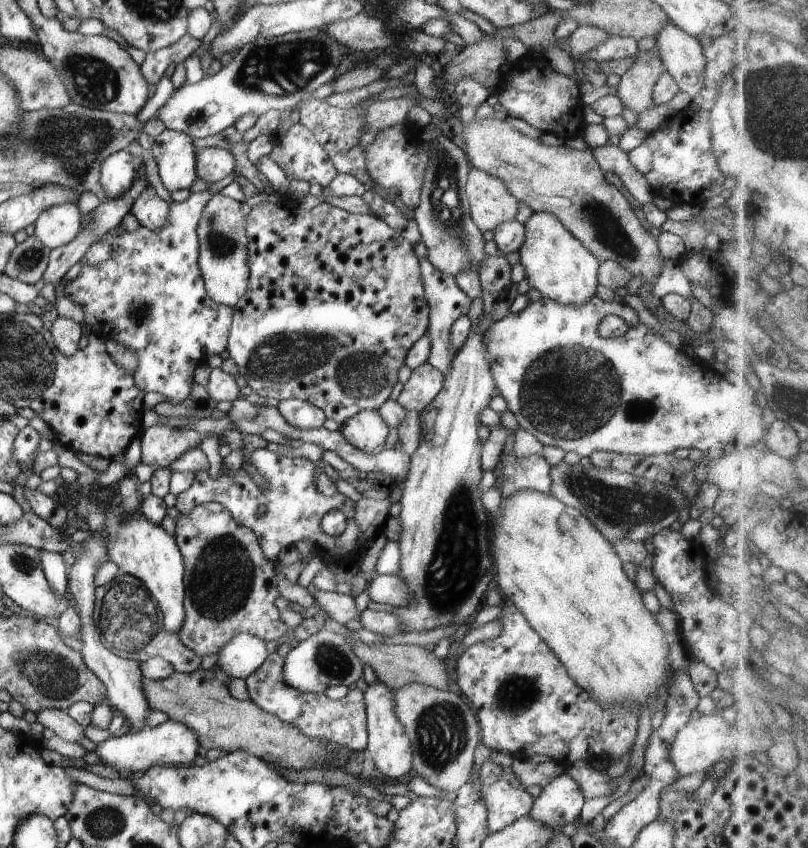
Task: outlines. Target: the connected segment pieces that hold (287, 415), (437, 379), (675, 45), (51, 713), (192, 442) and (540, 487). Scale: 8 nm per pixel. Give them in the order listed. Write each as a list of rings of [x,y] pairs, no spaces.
[[[297,398],[281,400],[277,409],[292,426],[299,429],[320,428],[327,419],[326,413],[321,408]]]
[[[430,363],[413,368],[411,376],[403,385],[397,401],[407,411],[422,412],[434,400],[444,386],[444,376]]]
[[[672,22],[661,28],[655,40],[659,58],[679,84],[679,90],[697,96],[706,85],[707,60],[700,41]]]
[[[46,709],[37,714],[37,721],[43,724],[48,734],[57,734],[66,742],[79,742],[85,735],[85,727],[80,726],[62,709]]]
[[[154,425],[140,434],[141,462],[158,468],[169,468],[187,450],[195,449],[205,434],[192,429],[175,429],[170,425]]]
[[[513,450],[504,451],[495,468],[500,470],[498,483],[502,499],[526,489],[551,495],[551,466],[541,454],[522,458]]]

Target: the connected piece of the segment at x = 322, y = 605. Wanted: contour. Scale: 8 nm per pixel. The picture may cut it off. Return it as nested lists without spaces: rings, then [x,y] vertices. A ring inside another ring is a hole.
[[[317,591],[313,597],[315,605],[320,611],[324,611],[336,622],[345,625],[348,620],[360,618],[360,612],[356,610],[354,599],[350,595],[343,595],[334,591]]]

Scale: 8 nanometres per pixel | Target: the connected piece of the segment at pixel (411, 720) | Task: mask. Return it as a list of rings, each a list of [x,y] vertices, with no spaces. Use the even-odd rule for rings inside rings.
[[[410,683],[395,690],[395,711],[398,720],[404,725],[406,734],[411,740],[414,775],[426,780],[430,786],[444,790],[444,792],[458,791],[461,786],[469,782],[471,768],[474,765],[474,749],[481,740],[479,722],[475,712],[466,702],[464,696],[441,691],[434,687]]]

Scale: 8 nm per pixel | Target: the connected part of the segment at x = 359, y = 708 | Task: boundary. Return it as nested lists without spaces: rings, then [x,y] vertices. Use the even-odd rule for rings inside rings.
[[[270,653],[254,674],[245,678],[248,694],[261,709],[276,715],[287,723],[297,726],[311,739],[319,738],[327,743],[344,747],[364,748],[367,744],[367,716],[363,693],[354,688],[341,699],[333,700],[318,693],[303,693],[286,684],[282,671],[284,657]]]

